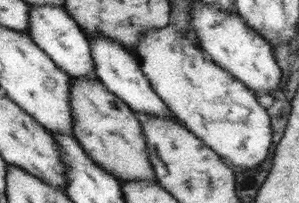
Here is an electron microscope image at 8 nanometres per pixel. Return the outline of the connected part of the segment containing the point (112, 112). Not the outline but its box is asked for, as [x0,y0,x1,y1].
[69,79,156,183]

